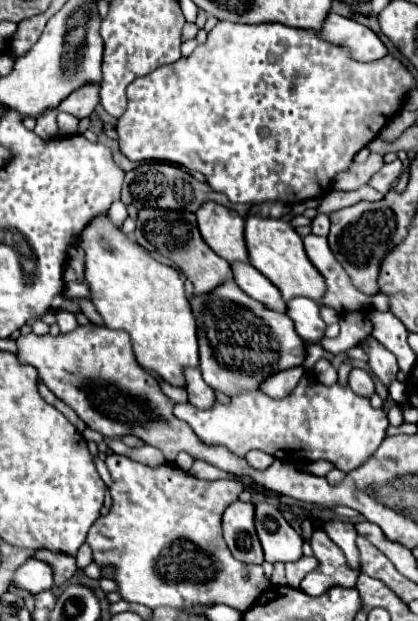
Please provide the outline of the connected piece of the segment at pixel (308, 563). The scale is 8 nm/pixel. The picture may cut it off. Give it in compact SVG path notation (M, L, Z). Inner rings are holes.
M300 557L300 561L288 563L288 585L290 587L300 587L300 581L312 571L316 569L318 559L316 557Z

